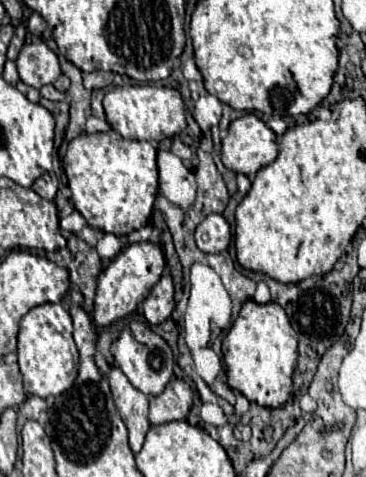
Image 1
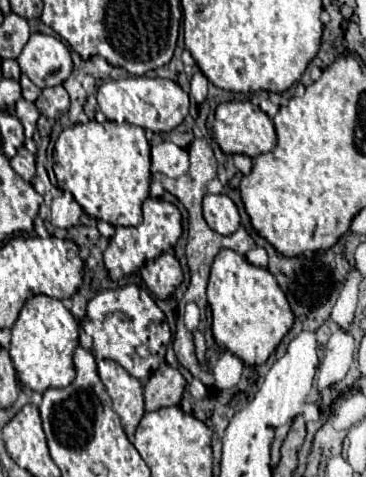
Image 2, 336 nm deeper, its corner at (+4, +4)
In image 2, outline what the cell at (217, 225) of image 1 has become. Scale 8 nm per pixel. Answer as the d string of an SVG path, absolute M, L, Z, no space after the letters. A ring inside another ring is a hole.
M206 194L204 196L204 218L208 226L218 234L232 234L240 226L240 214L232 198L226 194Z

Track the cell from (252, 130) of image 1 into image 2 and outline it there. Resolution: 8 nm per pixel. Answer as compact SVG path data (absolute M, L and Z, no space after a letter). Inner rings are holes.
M232 100L218 104L214 118L214 138L226 154L246 154L250 158L270 152L276 146L276 132L272 120L250 100Z

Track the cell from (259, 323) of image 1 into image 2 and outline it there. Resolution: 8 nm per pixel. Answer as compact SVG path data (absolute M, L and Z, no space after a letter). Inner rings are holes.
M220 250L216 254L206 296L212 310L212 332L216 342L242 358L248 366L264 364L292 328L294 314L276 278L266 268L250 264L234 250Z

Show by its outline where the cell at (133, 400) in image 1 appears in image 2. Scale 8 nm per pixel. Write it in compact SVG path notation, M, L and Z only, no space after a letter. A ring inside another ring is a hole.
M98 360L98 374L102 384L106 386L108 396L112 398L114 412L120 416L126 436L132 440L134 430L144 416L144 396L142 382L130 376L118 362L114 360Z

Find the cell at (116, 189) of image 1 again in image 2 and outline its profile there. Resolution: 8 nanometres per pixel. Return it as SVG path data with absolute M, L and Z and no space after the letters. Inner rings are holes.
M90 120L62 130L54 146L54 174L58 188L68 190L92 218L114 226L138 226L150 184L150 144L144 128Z

